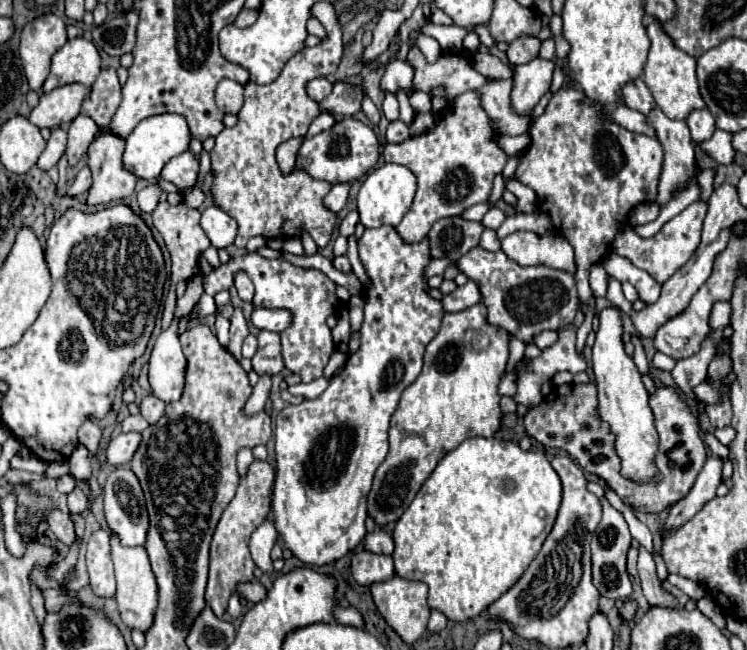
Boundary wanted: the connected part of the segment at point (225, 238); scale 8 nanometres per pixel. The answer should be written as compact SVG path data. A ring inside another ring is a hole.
M210 205L204 209L200 225L216 249L222 249L234 243L236 221L226 211L222 211L218 205Z

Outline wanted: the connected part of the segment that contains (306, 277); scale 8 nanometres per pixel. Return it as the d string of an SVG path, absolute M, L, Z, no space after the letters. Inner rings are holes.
M246 253L246 255L230 257L228 263L222 263L218 269L206 275L204 291L214 295L220 289L228 289L232 285L236 271L246 271L246 275L252 279L256 287L254 307L290 311L292 323L288 325L288 329L280 333L284 367L300 375L304 383L310 383L322 377L322 371L328 359L336 351L336 345L332 341L332 331L326 325L326 319L330 315L336 315L338 307L342 305L340 299L336 297L336 285L318 269L304 269L304 267L292 265L286 259L266 259L266 257L260 257L258 253Z

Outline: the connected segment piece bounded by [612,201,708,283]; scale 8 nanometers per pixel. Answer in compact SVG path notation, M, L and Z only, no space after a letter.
M696 201L692 205L688 205L682 213L678 213L674 219L670 219L654 237L650 239L642 239L638 237L632 227L624 227L618 237L612 243L612 249L622 255L628 257L634 265L638 265L640 269L648 271L656 281L664 283L666 279L670 279L696 251L698 243L700 243L700 233L702 233L702 221L706 217L708 211L708 201Z

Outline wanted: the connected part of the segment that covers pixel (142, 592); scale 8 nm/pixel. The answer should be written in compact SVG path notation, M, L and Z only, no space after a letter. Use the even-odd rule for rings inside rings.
M116 533L110 535L110 547L112 547L112 561L116 571L116 585L118 585L116 603L118 603L120 617L130 629L146 631L152 625L154 609L158 605L158 587L154 581L154 573L150 569L148 553L144 547L124 547Z

